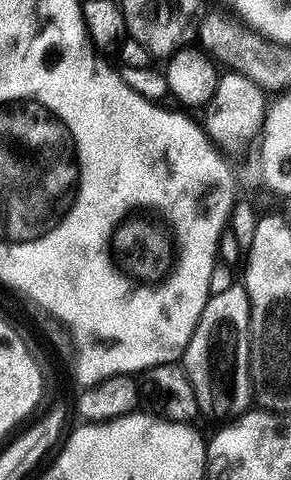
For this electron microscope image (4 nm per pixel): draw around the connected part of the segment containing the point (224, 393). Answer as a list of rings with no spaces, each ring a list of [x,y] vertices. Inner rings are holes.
[[[235,282],[231,286],[227,286],[227,290],[222,290],[219,294],[210,295],[207,306],[203,306],[203,314],[195,326],[195,334],[191,334],[191,342],[185,348],[183,367],[187,374],[187,378],[191,378],[191,386],[195,390],[197,406],[202,417],[214,416],[214,418],[217,419],[217,422],[232,422],[236,420],[238,416],[242,416],[244,412],[250,411],[254,399],[253,383],[249,380],[249,295],[247,294],[244,283]]]

